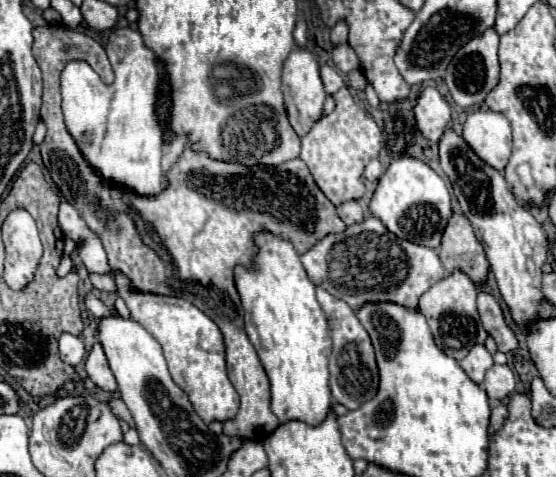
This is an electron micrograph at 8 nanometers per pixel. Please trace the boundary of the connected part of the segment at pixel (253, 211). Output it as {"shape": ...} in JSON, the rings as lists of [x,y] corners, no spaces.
{"shape":[[[56,25],[36,27],[32,51],[44,77],[44,99],[42,99],[40,119],[46,123],[48,131],[46,131],[44,143],[40,145],[42,161],[48,167],[50,177],[60,189],[64,201],[76,207],[76,211],[80,213],[88,229],[98,235],[98,239],[104,243],[104,249],[108,253],[110,273],[104,273],[104,275],[90,273],[90,283],[98,291],[116,293],[118,287],[114,279],[116,279],[116,273],[122,273],[130,279],[132,291],[184,297],[190,303],[194,303],[200,311],[204,311],[220,327],[224,335],[228,377],[240,395],[240,411],[234,419],[224,423],[224,435],[250,439],[250,441],[264,441],[280,425],[280,421],[270,409],[270,381],[256,355],[256,349],[252,347],[252,343],[248,341],[244,333],[244,311],[240,305],[238,291],[234,287],[232,269],[236,263],[248,265],[250,259],[256,255],[252,237],[260,229],[266,229],[282,239],[292,241],[298,253],[304,253],[306,249],[310,249],[314,243],[318,243],[322,237],[330,233],[344,231],[346,225],[336,215],[336,207],[318,189],[318,185],[312,179],[312,173],[308,171],[302,159],[286,161],[280,165],[246,167],[242,163],[212,159],[210,155],[204,155],[204,151],[194,151],[190,145],[184,147],[182,155],[172,165],[168,173],[168,187],[162,189],[160,195],[132,195],[132,191],[120,191],[120,187],[108,187],[108,183],[104,183],[104,179],[100,179],[100,175],[96,175],[96,171],[92,171],[92,167],[88,167],[88,161],[80,155],[80,149],[76,147],[76,141],[68,133],[62,119],[62,111],[60,111],[60,73],[72,59],[86,61],[100,75],[104,83],[114,81],[112,67],[106,61],[106,51],[92,37],[66,29],[66,27],[56,27]]]}

